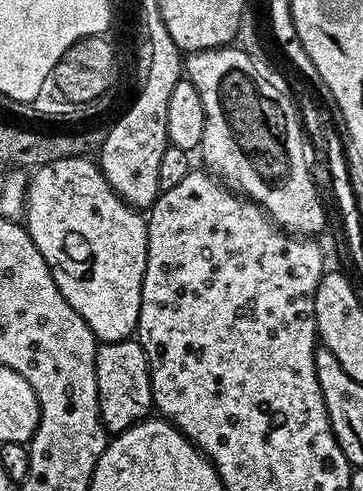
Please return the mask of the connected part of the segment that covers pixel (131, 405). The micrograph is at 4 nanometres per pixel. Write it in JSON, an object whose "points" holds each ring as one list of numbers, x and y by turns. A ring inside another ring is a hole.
{"points":[[137,338,121,339,111,343,99,343,96,353,96,385,102,424,111,436,127,431,132,425,141,423,151,414,154,398,150,366,146,354]]}

